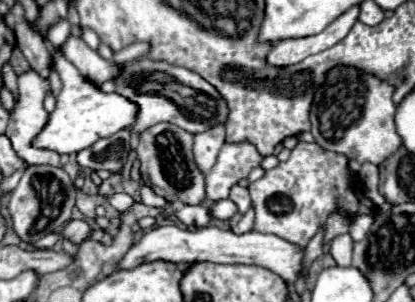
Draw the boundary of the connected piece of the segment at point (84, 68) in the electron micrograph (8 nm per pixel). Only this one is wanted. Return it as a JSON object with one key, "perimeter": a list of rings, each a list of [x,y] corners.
{"perimeter":[[[69,37],[63,45],[63,53],[79,69],[79,73],[83,73],[83,77],[95,85],[111,81],[119,75],[121,67],[99,57],[99,53],[89,49],[81,37]]]}

